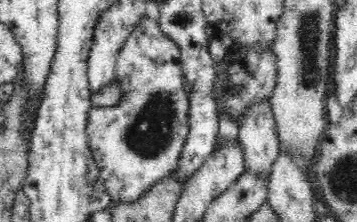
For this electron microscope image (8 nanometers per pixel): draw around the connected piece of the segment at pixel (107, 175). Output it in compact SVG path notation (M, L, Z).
M146 17L137 24L137 27L133 30L133 33L126 38L125 45L121 48L117 56L117 70L116 81L122 88L122 99L115 106L106 107L91 107L88 112L87 122L87 135L89 138L89 148L93 153L94 161L98 166L100 172L100 178L102 180L102 188L110 196L110 201L123 201L133 202L136 201L144 192L147 192L152 188L156 182L159 182L165 175L168 175L171 171L177 169L179 164L179 158L181 158L181 152L187 136L189 135L190 123L189 123L189 109L190 109L190 96L185 91L183 85L183 71L181 64L181 50L177 47L176 42L173 42L170 38L167 38L165 33L161 33L161 27L157 25L156 19L149 19Z

